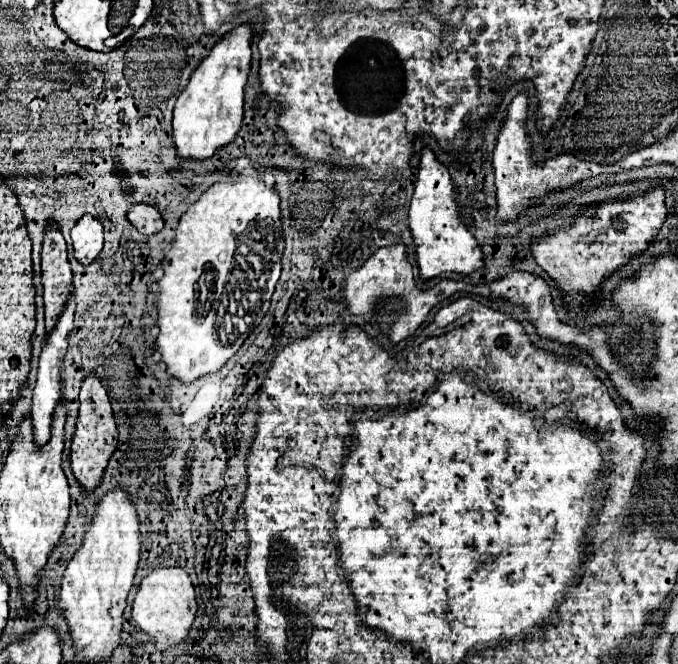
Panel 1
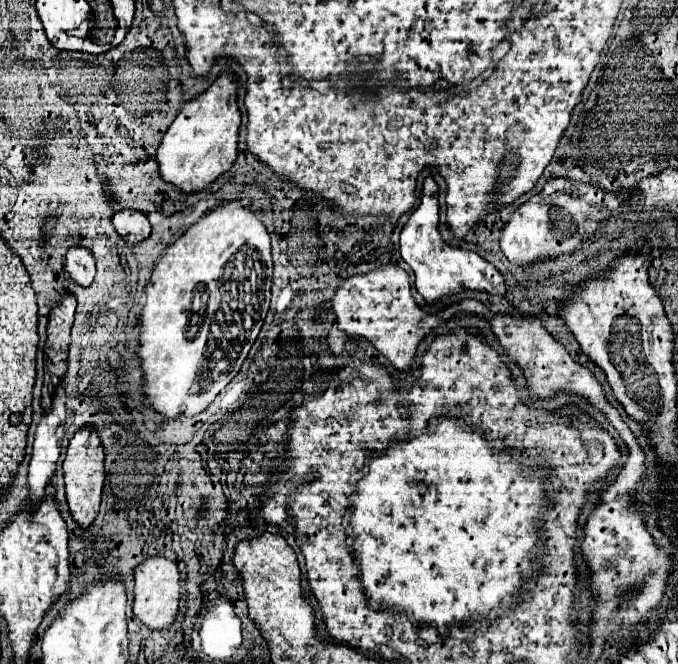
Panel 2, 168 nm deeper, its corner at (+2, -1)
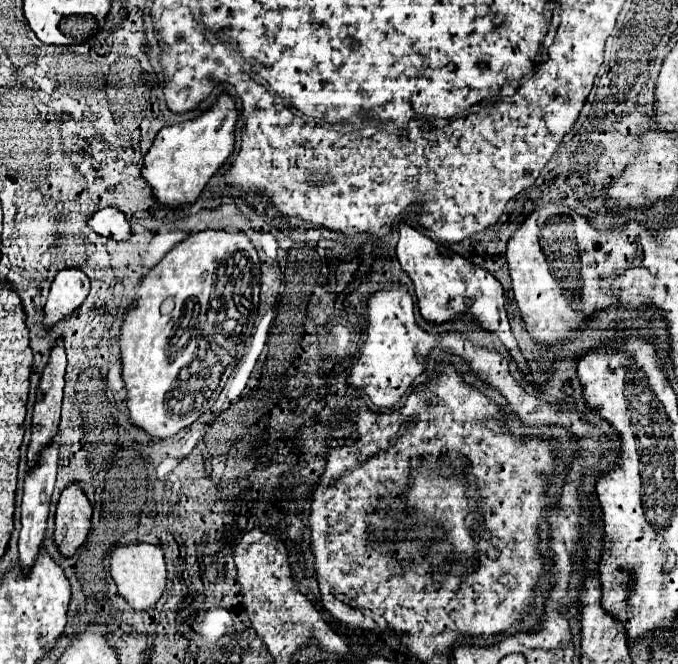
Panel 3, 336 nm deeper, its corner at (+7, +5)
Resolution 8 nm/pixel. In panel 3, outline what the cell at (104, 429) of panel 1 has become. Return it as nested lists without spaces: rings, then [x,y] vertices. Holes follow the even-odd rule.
[[[77,483],[61,491],[55,513],[55,543],[63,555],[73,555],[91,527],[91,503]]]

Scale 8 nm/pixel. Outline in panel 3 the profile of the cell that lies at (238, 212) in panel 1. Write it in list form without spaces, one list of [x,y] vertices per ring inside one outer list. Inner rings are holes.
[[[205,229],[205,231],[197,231],[197,233],[189,233],[189,237],[181,243],[177,243],[169,253],[165,253],[165,257],[149,271],[149,275],[143,279],[141,283],[141,291],[135,299],[135,305],[131,305],[125,325],[121,327],[121,339],[119,339],[119,347],[121,347],[121,361],[123,361],[123,379],[125,379],[125,389],[127,389],[127,407],[129,407],[129,419],[133,425],[145,429],[149,435],[153,437],[171,437],[177,431],[181,431],[183,427],[191,425],[201,413],[209,411],[215,403],[215,399],[219,397],[227,377],[231,375],[231,371],[235,369],[237,361],[241,359],[243,353],[243,341],[249,337],[253,321],[257,319],[257,307],[259,307],[259,287],[261,287],[261,261],[257,255],[257,249],[253,247],[251,239],[243,233],[243,231],[225,231],[225,229]],[[167,297],[175,297],[175,309],[169,315],[163,315],[159,311],[161,303]],[[207,325],[211,325],[211,329],[219,335],[207,335]]]

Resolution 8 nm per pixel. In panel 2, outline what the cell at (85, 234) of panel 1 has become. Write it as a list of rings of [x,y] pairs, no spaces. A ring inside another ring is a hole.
[[[72,247],[64,259],[64,271],[80,287],[88,287],[96,275],[94,257],[82,247]]]

